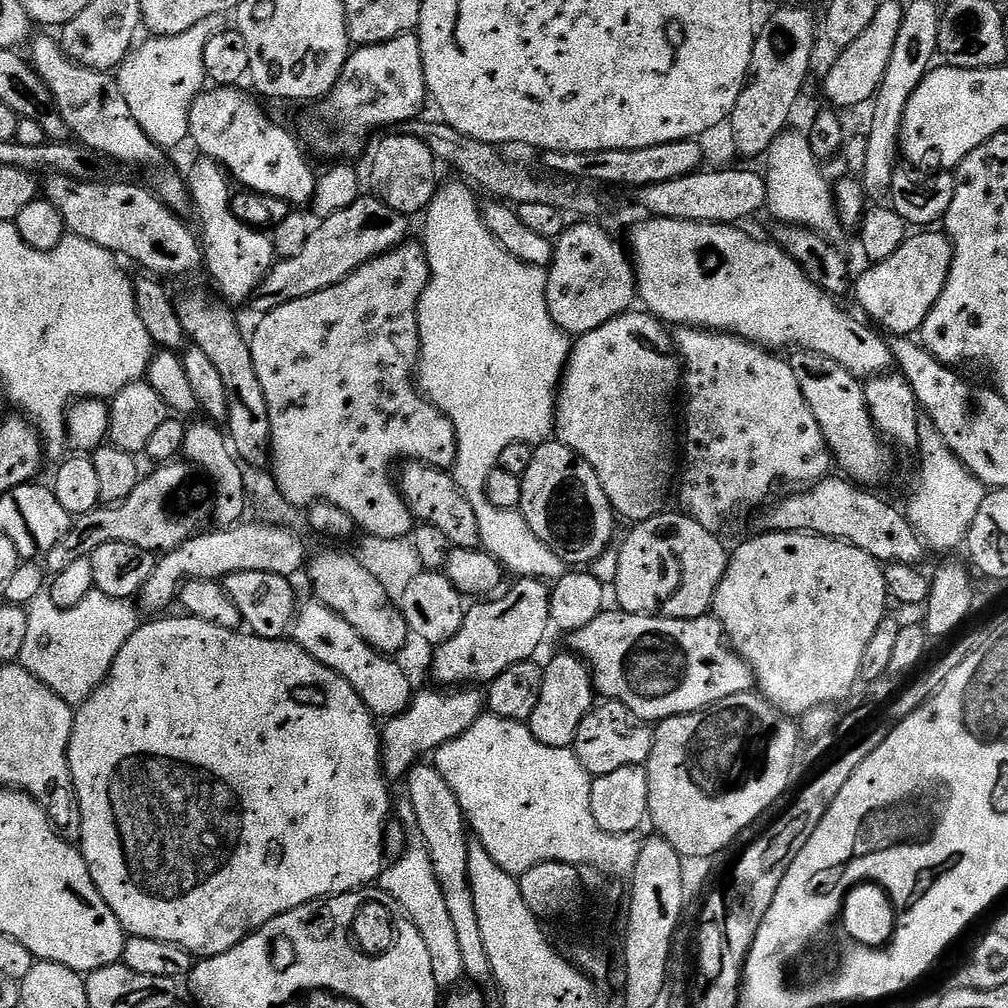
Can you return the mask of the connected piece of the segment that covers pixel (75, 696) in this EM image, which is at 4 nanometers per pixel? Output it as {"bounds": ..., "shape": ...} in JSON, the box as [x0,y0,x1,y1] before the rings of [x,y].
{"bounds":[19,590,142,706],"shape":[[[95,590],[86,594],[86,598],[78,602],[78,606],[69,608],[54,606],[54,602],[48,595],[41,594],[32,599],[31,604],[27,605],[27,610],[26,646],[22,646],[19,663],[31,676],[38,678],[46,686],[50,686],[54,694],[58,694],[66,703],[73,706],[83,704],[90,698],[90,694],[94,694],[96,687],[108,677],[108,671],[114,658],[118,658],[118,650],[126,646],[130,634],[134,634],[134,630],[142,623],[141,613],[132,600],[110,598]]]}

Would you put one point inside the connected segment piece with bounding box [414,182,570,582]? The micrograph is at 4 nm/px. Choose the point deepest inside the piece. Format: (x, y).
(491, 358)

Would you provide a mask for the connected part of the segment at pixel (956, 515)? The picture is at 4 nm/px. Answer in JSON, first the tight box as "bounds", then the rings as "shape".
{"bounds":[906,418,986,552],"shape":[[[927,418],[917,419],[916,447],[920,452],[920,477],[912,488],[906,515],[910,526],[929,549],[952,552],[968,539],[968,531],[982,506],[986,485],[946,446],[942,434]]]}

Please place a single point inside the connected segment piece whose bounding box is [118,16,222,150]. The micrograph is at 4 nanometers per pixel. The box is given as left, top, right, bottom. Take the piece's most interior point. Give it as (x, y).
(160, 79)

